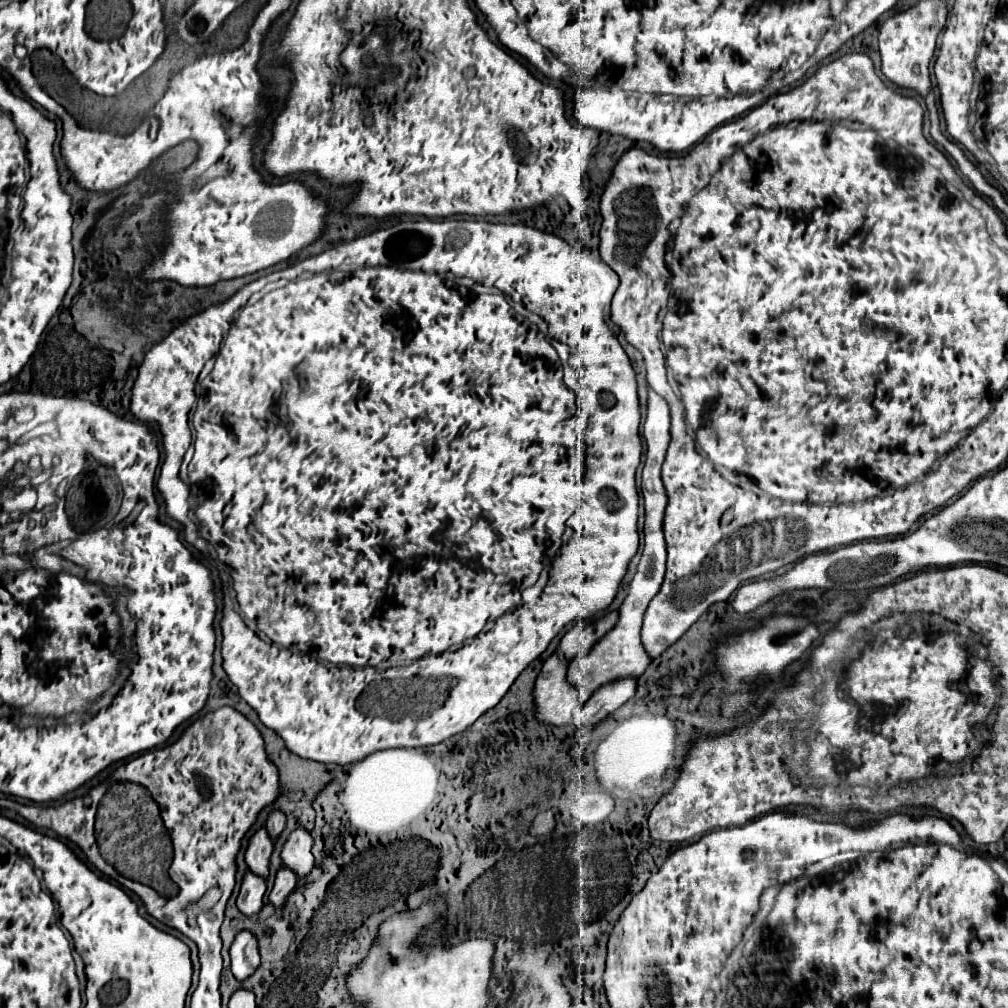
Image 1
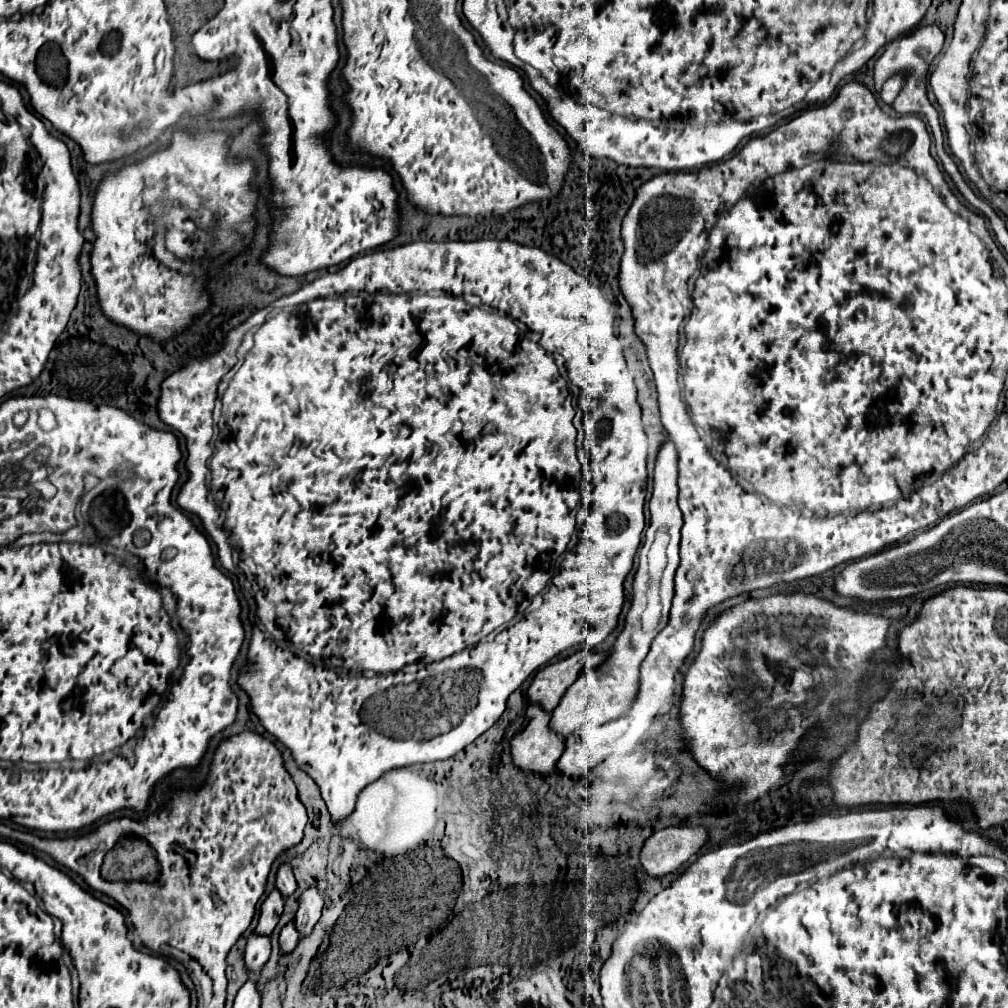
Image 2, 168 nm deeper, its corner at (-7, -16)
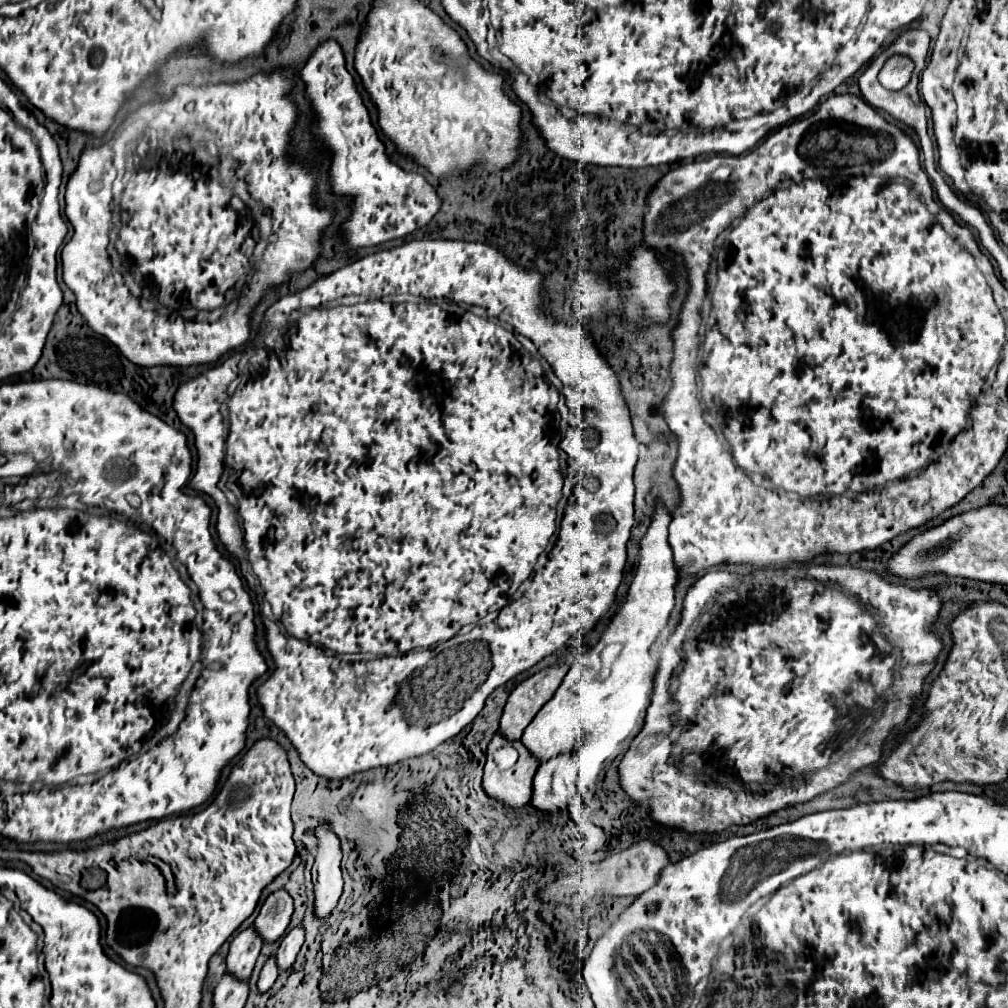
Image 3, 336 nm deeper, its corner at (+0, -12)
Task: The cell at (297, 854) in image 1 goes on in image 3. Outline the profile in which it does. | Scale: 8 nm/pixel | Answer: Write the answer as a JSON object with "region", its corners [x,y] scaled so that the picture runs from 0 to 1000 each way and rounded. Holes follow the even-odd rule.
{"region":[[[293,919],[293,921],[285,923],[285,927],[281,929],[279,938],[275,942],[277,962],[283,962],[283,960],[287,960],[291,956],[291,952],[297,946],[297,940],[301,938],[301,935],[303,935],[303,923],[301,923],[301,919]]]}

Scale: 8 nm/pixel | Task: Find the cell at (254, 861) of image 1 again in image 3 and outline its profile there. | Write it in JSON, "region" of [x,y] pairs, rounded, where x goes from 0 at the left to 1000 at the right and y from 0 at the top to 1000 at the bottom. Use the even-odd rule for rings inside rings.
{"region":[[[251,917],[239,923],[229,935],[227,948],[225,948],[225,962],[235,966],[237,970],[247,970],[255,954],[255,948],[259,944],[259,938],[261,938],[261,931],[251,921]]]}

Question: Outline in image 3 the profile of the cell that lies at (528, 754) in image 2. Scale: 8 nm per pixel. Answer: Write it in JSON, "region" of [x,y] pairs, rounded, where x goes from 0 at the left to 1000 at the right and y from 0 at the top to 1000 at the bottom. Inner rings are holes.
{"region":[[[491,728],[483,742],[483,758],[479,768],[479,782],[483,788],[495,792],[499,798],[507,802],[515,802],[527,794],[527,776],[535,762],[535,754],[519,740],[517,734],[503,734],[499,728]],[[499,738],[507,738],[513,742],[515,752],[505,764],[495,764],[489,746]]]}

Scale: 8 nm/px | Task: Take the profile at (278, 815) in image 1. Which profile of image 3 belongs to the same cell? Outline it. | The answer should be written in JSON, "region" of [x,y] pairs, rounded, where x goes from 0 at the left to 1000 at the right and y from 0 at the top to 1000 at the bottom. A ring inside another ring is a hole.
{"region":[[[273,883],[265,889],[259,899],[257,909],[253,911],[253,921],[263,935],[271,935],[283,927],[287,911],[291,907],[291,891],[285,883]]]}

